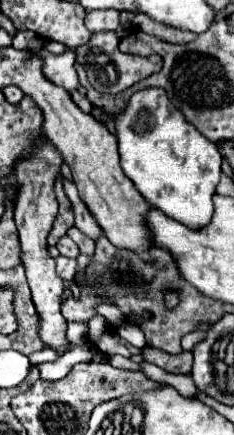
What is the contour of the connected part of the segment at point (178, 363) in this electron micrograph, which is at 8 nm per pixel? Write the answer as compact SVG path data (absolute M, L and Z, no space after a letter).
M143 348L143 356L147 362L173 372L173 374L189 374L191 372L191 364L193 364L193 354L191 352L181 352L181 354L167 354L163 350L157 348Z

